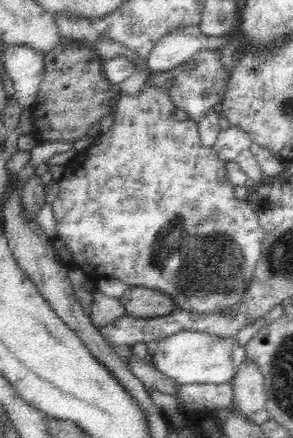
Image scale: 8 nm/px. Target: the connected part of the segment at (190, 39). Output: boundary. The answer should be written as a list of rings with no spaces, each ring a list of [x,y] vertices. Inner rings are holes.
[[[198,25],[183,26],[164,35],[150,51],[146,65],[160,75],[188,60],[201,50],[219,50],[223,38],[206,36]]]

